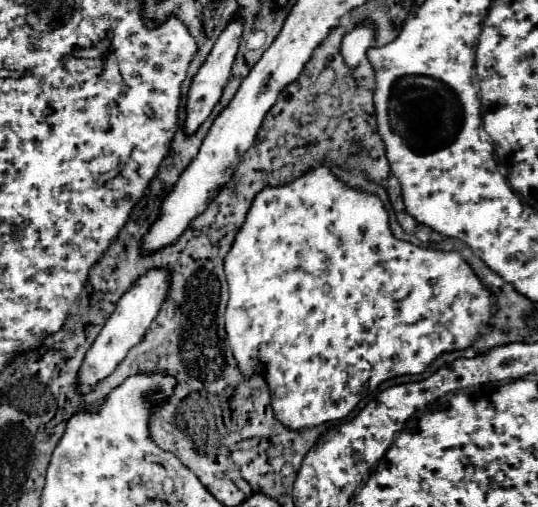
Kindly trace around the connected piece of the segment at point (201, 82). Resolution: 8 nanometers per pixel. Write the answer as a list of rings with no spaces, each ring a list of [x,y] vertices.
[[[233,17],[227,27],[223,29],[223,33],[219,35],[215,47],[211,49],[207,61],[201,65],[201,69],[197,71],[197,75],[193,77],[191,89],[189,89],[189,97],[187,97],[187,121],[185,121],[185,133],[193,133],[213,111],[213,107],[219,103],[221,91],[227,85],[227,79],[231,77],[231,65],[235,61],[237,49],[239,49],[239,41],[243,35],[243,21]]]

